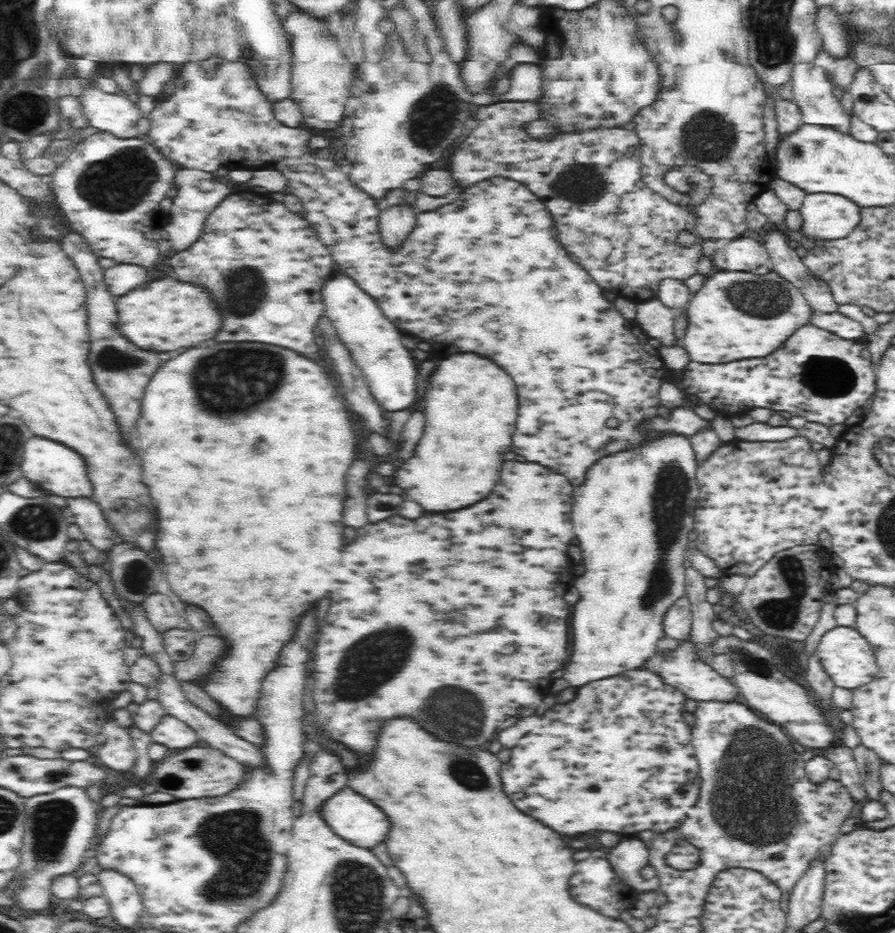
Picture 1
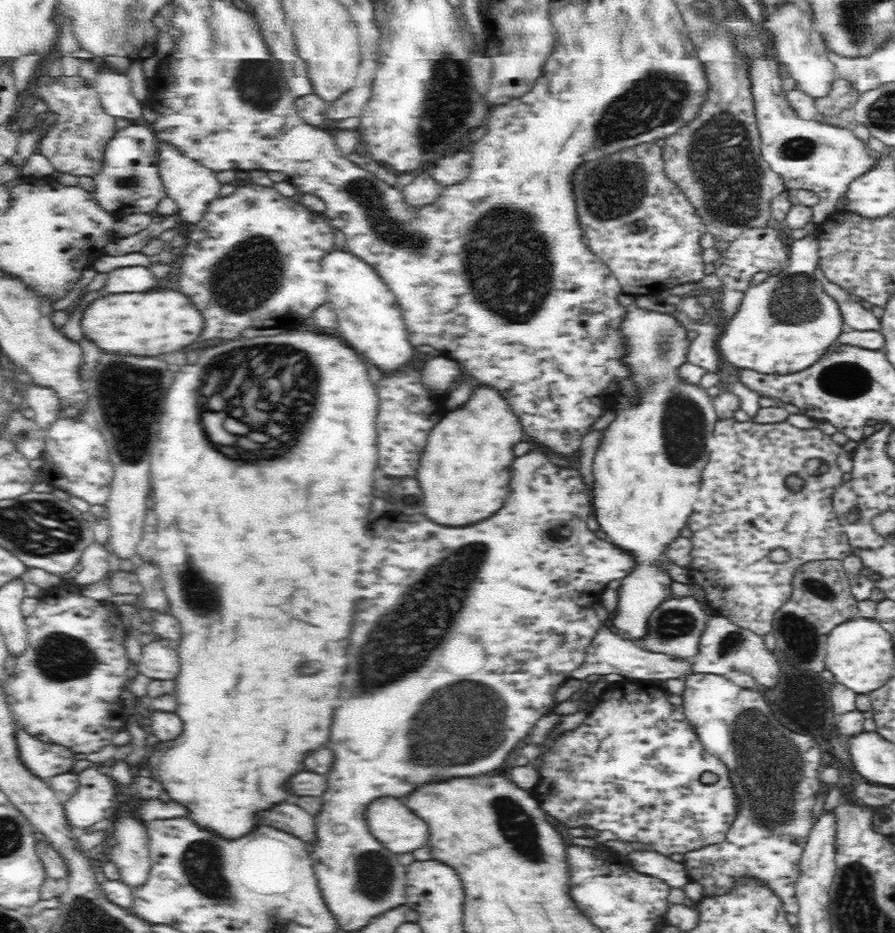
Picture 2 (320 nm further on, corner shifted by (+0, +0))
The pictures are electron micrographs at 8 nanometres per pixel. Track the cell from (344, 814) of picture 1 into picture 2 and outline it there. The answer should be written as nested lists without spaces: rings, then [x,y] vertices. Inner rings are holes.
[[[376,797],[363,814],[368,832],[390,852],[404,854],[427,843],[427,826],[404,808],[400,798]]]

